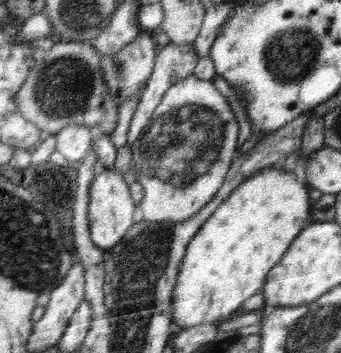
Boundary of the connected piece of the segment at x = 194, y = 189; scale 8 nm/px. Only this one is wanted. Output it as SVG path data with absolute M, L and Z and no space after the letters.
M193 74L178 80L162 96L156 107L153 121L145 132L135 141L135 176L136 182L144 188L140 199L140 219L160 225L162 222L186 222L202 210L212 198L216 197L227 177L228 167L233 165L232 157L236 151L238 123L226 103L226 98L216 89L212 80L200 80Z

